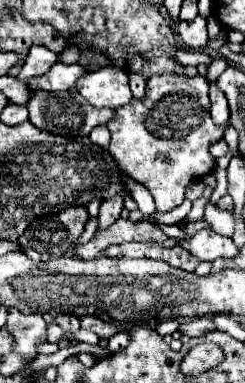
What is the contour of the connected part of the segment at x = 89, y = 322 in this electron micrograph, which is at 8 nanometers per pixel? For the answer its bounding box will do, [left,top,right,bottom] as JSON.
[80,315,126,339]

